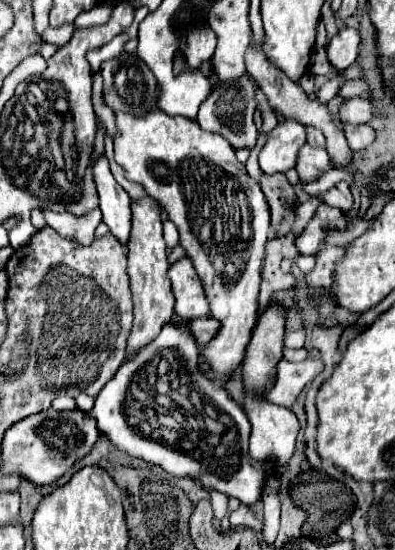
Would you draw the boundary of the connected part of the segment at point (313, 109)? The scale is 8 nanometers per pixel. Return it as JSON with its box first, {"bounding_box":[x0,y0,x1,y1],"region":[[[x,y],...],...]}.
{"bounding_box":[247,43,353,169],"region":[[[251,43],[249,51],[247,51],[247,71],[259,81],[259,89],[265,93],[271,109],[285,117],[285,119],[293,119],[293,121],[299,121],[299,123],[309,123],[311,127],[315,129],[321,129],[327,137],[327,151],[329,151],[329,157],[333,161],[333,167],[335,169],[345,169],[353,163],[353,151],[351,147],[347,145],[347,137],[343,133],[343,121],[335,115],[331,115],[331,111],[327,109],[325,103],[319,103],[319,101],[311,101],[307,97],[307,93],[297,85],[293,83],[285,73],[279,73],[279,69],[275,69],[275,65],[271,65],[265,57],[263,51],[257,51],[255,49],[255,43]]]}

